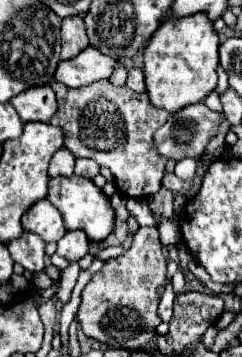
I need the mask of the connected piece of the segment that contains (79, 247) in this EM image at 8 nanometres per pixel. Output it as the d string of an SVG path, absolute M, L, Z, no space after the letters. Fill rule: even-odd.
M83 230L67 232L59 242L57 242L57 254L63 256L69 262L81 260L89 250L89 238Z

